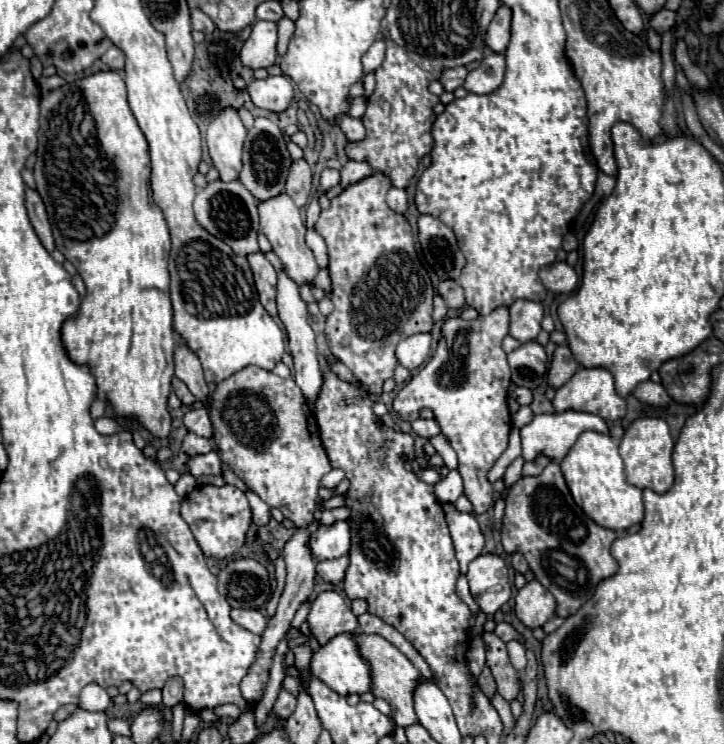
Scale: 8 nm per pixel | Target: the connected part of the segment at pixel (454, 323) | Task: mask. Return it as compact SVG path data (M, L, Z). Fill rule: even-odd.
M499 306L491 314L475 320L463 320L459 316L447 318L441 334L447 350L443 346L437 348L425 368L399 390L393 400L393 410L407 422L413 422L421 408L435 412L441 432L457 452L459 474L463 476L465 494L475 508L473 514L481 514L493 502L493 486L487 480L487 472L505 452L511 430L507 410L511 370L501 348L503 338L509 334L509 308Z

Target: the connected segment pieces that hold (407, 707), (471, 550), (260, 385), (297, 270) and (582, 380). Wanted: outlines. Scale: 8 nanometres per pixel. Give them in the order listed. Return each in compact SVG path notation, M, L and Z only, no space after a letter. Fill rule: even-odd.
M355 632L353 636L359 642L359 650L361 650L363 658L367 658L367 662L371 664L371 670L373 670L373 690L371 692L389 702L389 706L393 710L393 722L397 726L407 728L407 726L417 724L417 714L413 708L413 694L421 682L421 672L395 646L391 646L387 640L379 638L377 634Z
M444 503L442 507L455 544L455 554L457 554L461 574L465 574L469 562L477 558L483 550L483 544L485 544L483 532L473 514L459 512L452 503Z
M247 366L217 384L211 396L211 420L219 458L227 466L231 466L237 478L241 478L249 486L249 490L253 490L271 508L279 508L283 516L297 528L307 528L313 522L319 480L331 470L331 464L321 444L315 416L309 410L309 404L295 380L283 380L269 370Z
M279 194L279 198L271 198L271 202L259 202L259 218L261 218L261 232L267 236L273 252L283 262L287 276L301 286L313 286L319 266L309 246L305 244L307 228L303 224L299 208L291 202L291 198L287 198L287 194Z
M579 368L567 384L563 384L553 406L557 412L581 410L601 416L603 420L619 420L625 416L625 398L615 392L613 376L605 368Z

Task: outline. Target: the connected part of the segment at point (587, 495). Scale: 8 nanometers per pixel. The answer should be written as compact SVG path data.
M585 430L569 454L561 460L561 472L575 504L599 526L621 532L643 520L641 490L625 482L623 460L609 434Z

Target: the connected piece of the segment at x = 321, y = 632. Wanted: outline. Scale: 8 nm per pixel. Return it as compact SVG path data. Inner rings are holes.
M335 590L321 592L315 598L307 622L311 626L311 634L317 638L321 646L325 646L337 634L359 628L357 616L351 612L347 602Z

